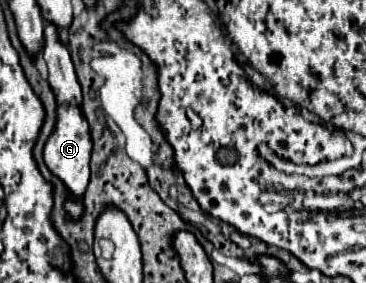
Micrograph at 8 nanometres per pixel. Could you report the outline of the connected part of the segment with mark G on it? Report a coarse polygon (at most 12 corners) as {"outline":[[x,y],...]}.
{"outline":[[44,25],[42,55],[58,121],[44,163],[82,197],[92,139],[80,83],[58,27]]}

